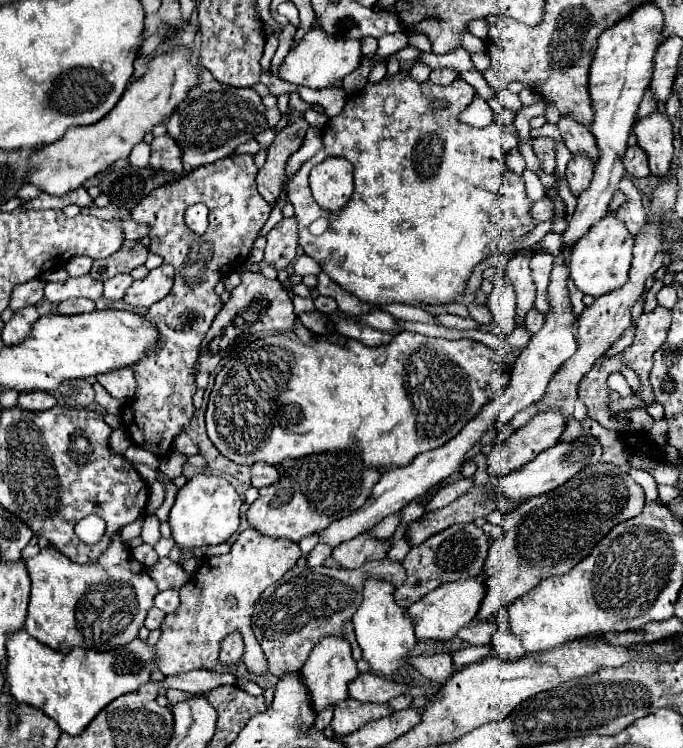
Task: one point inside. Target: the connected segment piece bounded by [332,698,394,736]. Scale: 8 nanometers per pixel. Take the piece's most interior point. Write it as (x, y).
(349, 715)

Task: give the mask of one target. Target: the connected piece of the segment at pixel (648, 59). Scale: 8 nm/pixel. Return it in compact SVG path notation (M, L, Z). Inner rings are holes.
M642 4L632 12L630 18L616 22L614 26L604 30L604 34L600 34L598 38L598 48L590 64L588 92L594 108L594 120L590 132L598 140L600 162L594 166L594 178L590 188L582 192L578 198L578 206L576 212L572 214L572 222L562 232L560 250L574 246L584 234L588 234L588 230L596 222L600 222L600 218L606 216L612 194L618 188L618 182L624 178L622 158L626 152L626 140L634 126L638 104L652 80L654 54L658 48L658 38L662 34L662 22L664 18L654 4Z

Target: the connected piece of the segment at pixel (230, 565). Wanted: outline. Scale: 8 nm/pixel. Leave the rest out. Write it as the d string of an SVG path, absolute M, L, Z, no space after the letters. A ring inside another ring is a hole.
M244 530L238 534L238 540L232 544L232 550L228 554L206 558L200 564L198 572L190 578L190 582L180 588L180 606L176 608L176 612L166 614L166 618L162 622L162 636L160 636L160 642L156 644L156 662L158 662L160 672L164 676L176 676L176 674L182 674L188 670L200 670L200 668L214 670L218 666L218 650L220 650L222 638L226 634L238 630L246 644L246 652L244 652L246 668L254 674L266 674L268 666L264 660L264 652L252 632L254 604L270 584L274 584L278 578L282 578L288 570L292 570L296 566L296 560L300 558L300 554L302 552L296 542L268 538L256 530Z

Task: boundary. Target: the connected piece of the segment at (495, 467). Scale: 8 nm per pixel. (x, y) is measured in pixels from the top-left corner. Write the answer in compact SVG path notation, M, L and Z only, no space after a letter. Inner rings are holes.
M550 410L550 412L544 412L544 414L536 414L526 426L514 430L514 434L510 438L506 438L498 446L494 446L494 450L488 454L486 472L488 472L490 480L496 482L496 478L502 478L504 474L508 474L512 470L520 470L520 466L524 466L530 460L534 460L540 452L552 448L558 442L558 438L564 432L564 428L566 428L566 418L560 412Z

